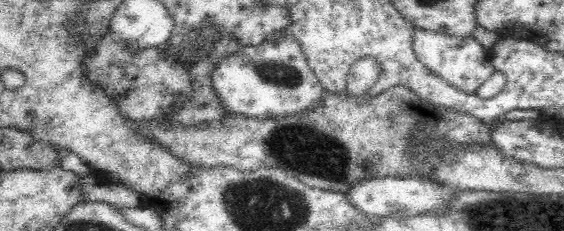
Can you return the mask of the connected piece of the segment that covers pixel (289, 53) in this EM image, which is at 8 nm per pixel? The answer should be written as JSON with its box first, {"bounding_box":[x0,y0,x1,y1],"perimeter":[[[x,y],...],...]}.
{"bounding_box":[212,37,326,119],"perimeter":[[[287,37],[268,43],[264,40],[256,47],[248,45],[224,57],[212,73],[212,84],[232,115],[254,119],[290,117],[312,111],[326,98],[326,91],[308,67],[300,45]]]}

